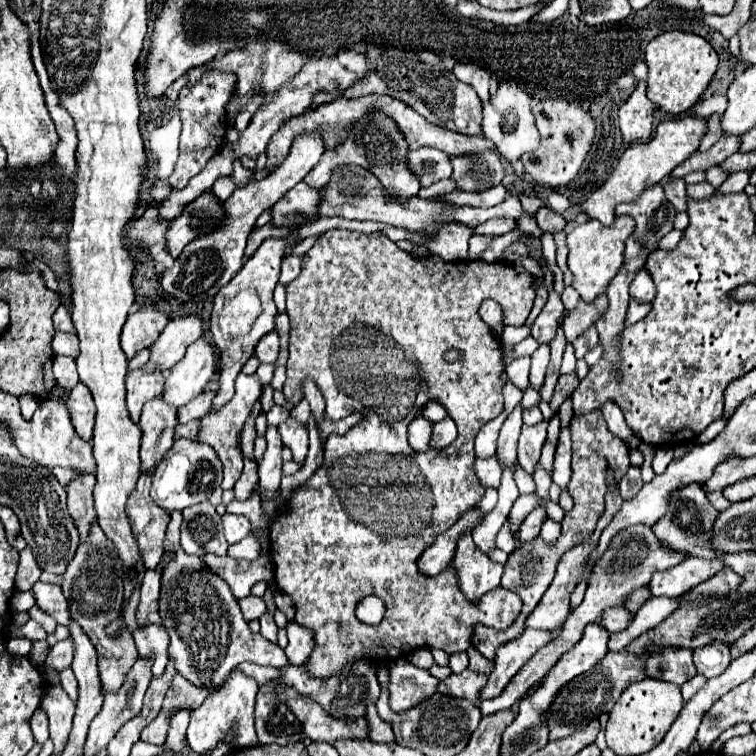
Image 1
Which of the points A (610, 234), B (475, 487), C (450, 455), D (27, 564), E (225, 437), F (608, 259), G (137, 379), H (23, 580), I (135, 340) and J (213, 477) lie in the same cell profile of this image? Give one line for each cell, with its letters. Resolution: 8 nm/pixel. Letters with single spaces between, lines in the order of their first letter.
A F
B C
D H
E
G
I
J

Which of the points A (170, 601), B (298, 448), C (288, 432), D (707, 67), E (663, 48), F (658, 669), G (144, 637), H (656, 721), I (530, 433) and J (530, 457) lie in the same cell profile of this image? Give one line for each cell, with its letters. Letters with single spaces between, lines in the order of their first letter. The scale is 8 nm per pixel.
A
B C
D E
F
G
H
I J

